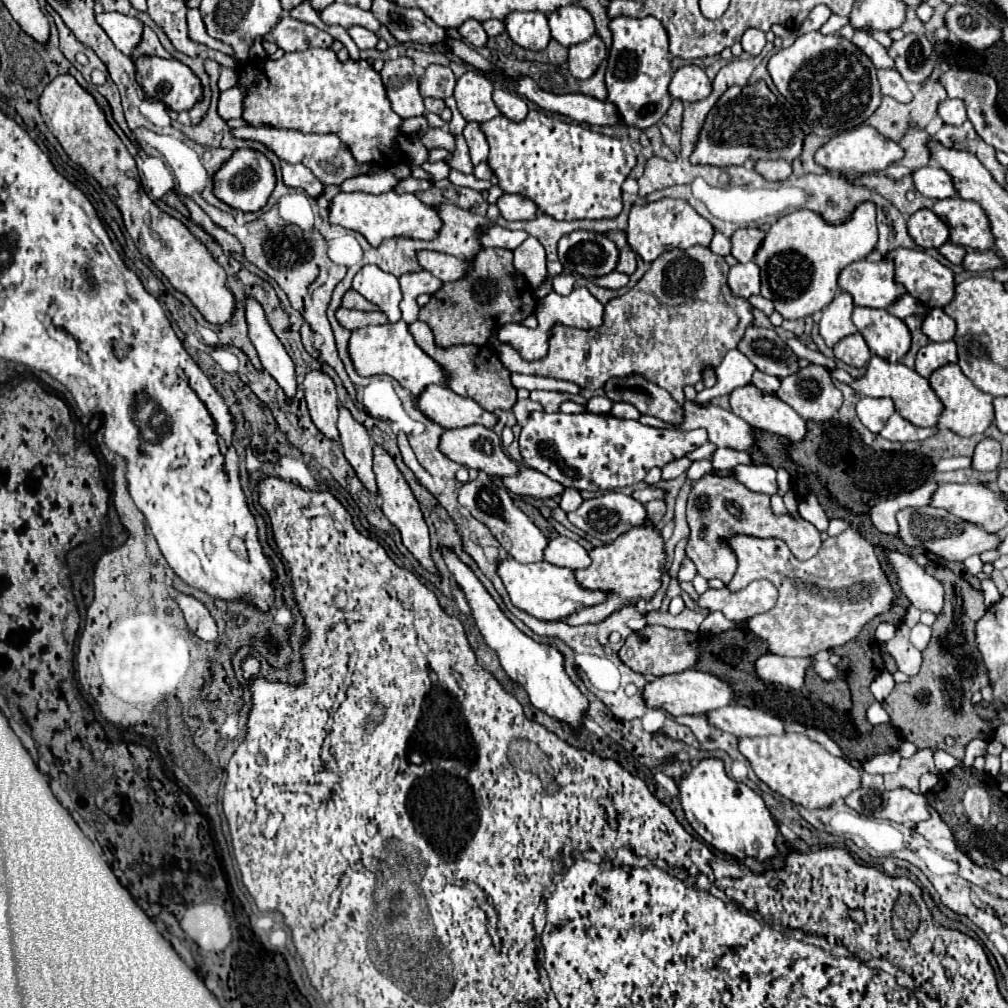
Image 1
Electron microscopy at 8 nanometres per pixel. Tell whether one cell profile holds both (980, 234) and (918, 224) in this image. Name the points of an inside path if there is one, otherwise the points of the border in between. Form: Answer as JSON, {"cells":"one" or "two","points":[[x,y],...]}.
{"cells":"two","points":[[932,209],[932,212],[935,213],[937,217],[940,217],[947,224],[947,227],[951,232],[949,240]]}

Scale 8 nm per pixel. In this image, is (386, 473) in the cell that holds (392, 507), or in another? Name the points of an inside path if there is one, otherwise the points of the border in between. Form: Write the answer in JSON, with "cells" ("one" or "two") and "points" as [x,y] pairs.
{"cells":"one","points":[[392,490]]}

